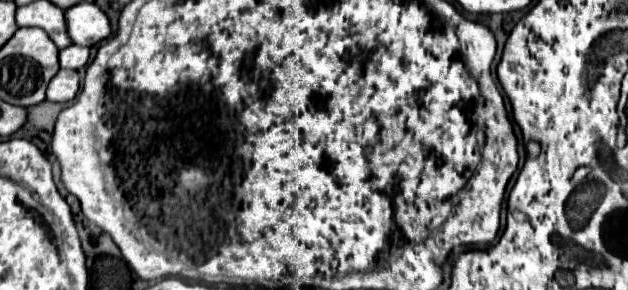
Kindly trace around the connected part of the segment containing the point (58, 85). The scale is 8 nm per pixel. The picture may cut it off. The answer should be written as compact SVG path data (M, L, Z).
M60 70L58 76L50 82L50 88L46 92L46 98L50 102L70 102L80 88L80 76L76 70Z

